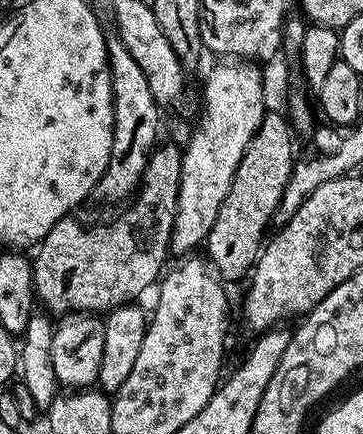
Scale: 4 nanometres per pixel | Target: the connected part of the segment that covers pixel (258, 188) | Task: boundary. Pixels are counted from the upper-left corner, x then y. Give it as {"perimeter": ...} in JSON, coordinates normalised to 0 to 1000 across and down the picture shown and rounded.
{"perimeter":[[[738,251],[719,276],[719,295],[697,323],[686,323],[686,341],[675,341],[675,359],[664,359],[664,378],[653,378],[631,452],[620,452],[620,470],[609,470],[609,488],[598,488],[598,507],[565,560],[567,592],[617,652],[634,654],[656,641],[678,643],[713,597],[730,558],[725,537],[758,502],[818,371],[802,309],[807,293],[799,270],[788,260],[766,263]]]}

